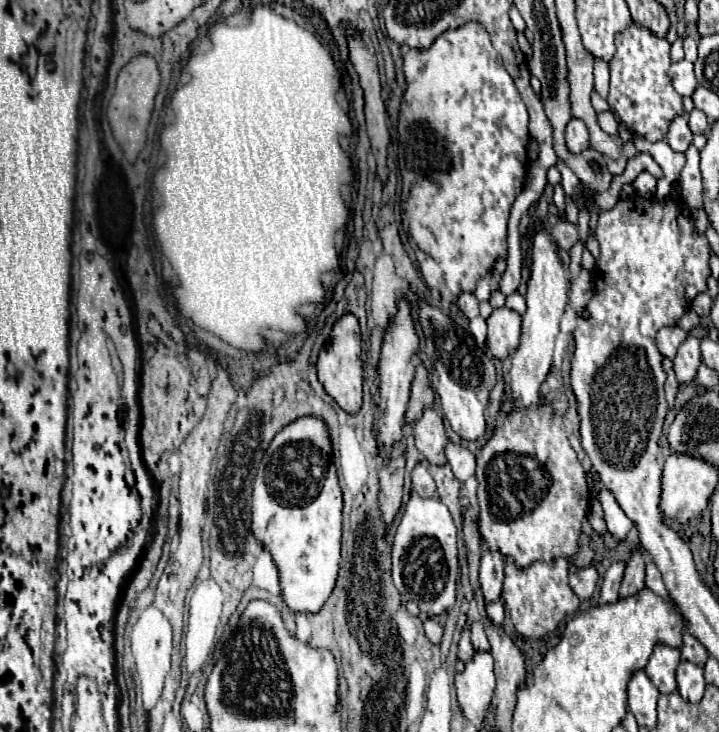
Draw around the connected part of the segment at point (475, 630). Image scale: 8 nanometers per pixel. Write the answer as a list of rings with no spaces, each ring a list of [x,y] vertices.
[[[480,623],[472,625],[472,647],[474,647],[476,653],[484,653],[484,651],[490,649],[486,633],[484,633],[484,627]]]

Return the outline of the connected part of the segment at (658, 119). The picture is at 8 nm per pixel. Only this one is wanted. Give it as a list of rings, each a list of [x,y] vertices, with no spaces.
[[[632,23],[624,33],[616,35],[616,57],[610,61],[608,103],[610,109],[620,115],[620,119],[626,123],[626,127],[632,133],[640,133],[650,143],[662,141],[668,133],[668,121],[672,121],[676,113],[684,113],[682,97],[672,87],[672,81],[668,77],[668,67],[670,67],[670,43],[666,39],[660,41],[658,37],[652,37],[652,33],[644,33],[644,29],[640,29],[640,25],[636,23]]]

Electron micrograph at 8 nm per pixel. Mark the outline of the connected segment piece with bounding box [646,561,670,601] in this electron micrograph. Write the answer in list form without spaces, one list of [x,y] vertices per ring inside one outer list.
[[[650,561],[646,563],[646,583],[648,583],[648,587],[650,587],[658,597],[662,597],[664,601],[668,601],[668,599],[670,599],[670,595],[668,595],[666,587],[664,587],[664,583],[662,583],[660,571],[658,571],[658,569],[656,569],[656,565],[652,565]]]

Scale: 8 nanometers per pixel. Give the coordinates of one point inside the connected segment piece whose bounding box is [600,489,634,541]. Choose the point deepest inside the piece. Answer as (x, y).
(618, 524)

